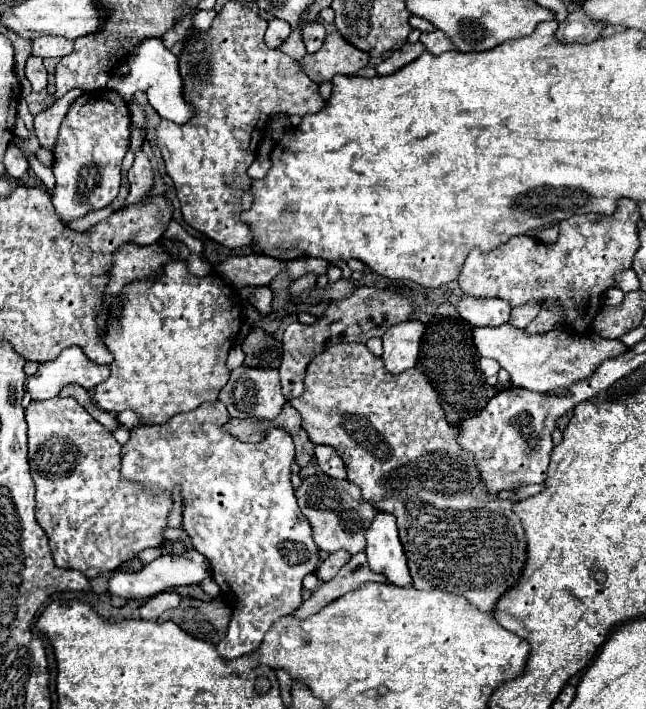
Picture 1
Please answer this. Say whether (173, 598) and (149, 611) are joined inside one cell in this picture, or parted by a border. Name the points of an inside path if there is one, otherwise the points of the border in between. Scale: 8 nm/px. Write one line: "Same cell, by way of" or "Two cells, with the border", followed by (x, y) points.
Same cell, by way of (160, 605)

